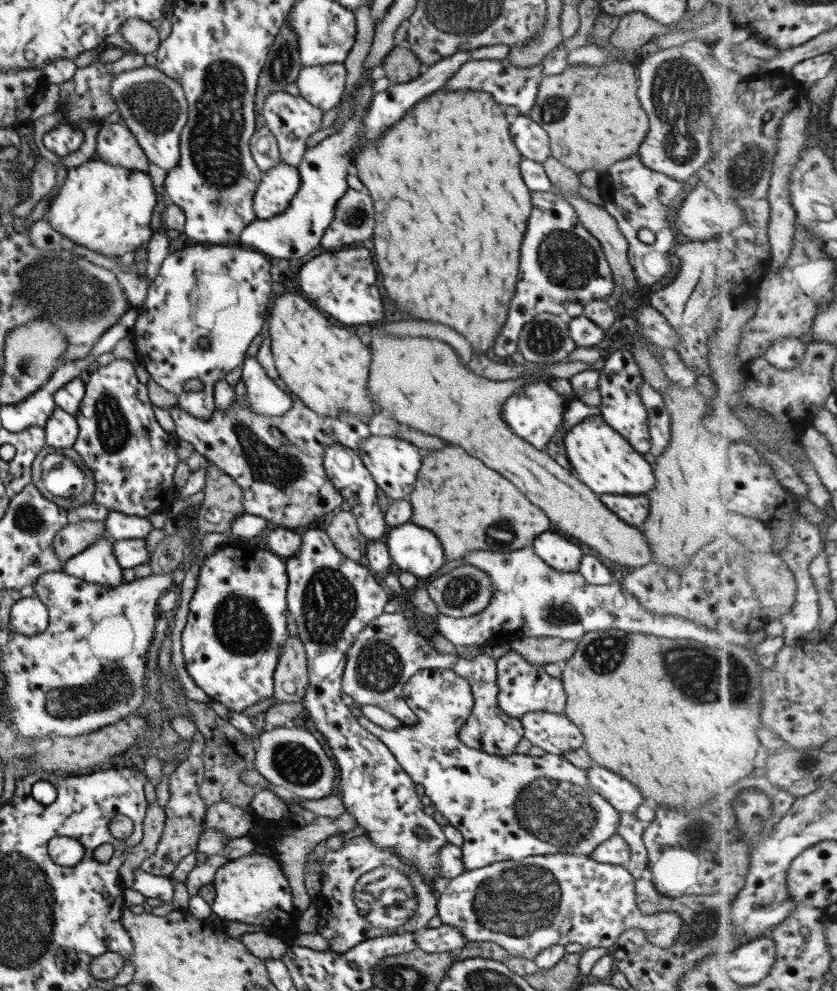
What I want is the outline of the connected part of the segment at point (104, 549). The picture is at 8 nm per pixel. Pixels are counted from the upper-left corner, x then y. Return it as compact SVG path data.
M105 535L97 537L85 550L62 564L63 571L85 582L108 587L121 584L122 567L113 554L112 539Z

